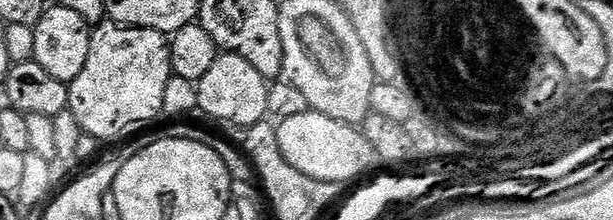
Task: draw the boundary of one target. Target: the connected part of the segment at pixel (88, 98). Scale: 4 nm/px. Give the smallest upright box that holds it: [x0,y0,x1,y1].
[69,21,173,141]

